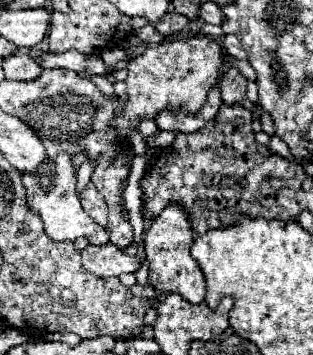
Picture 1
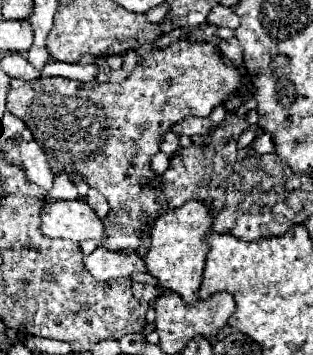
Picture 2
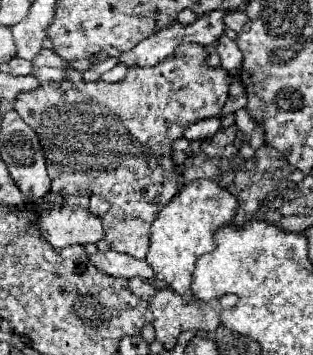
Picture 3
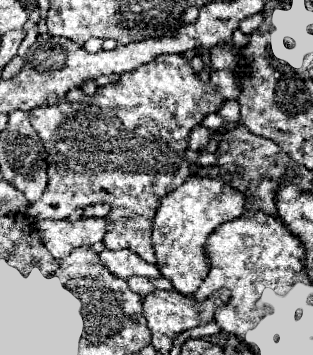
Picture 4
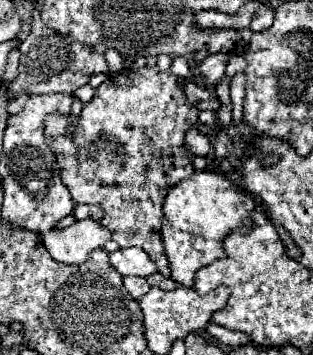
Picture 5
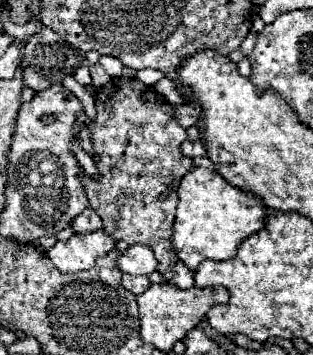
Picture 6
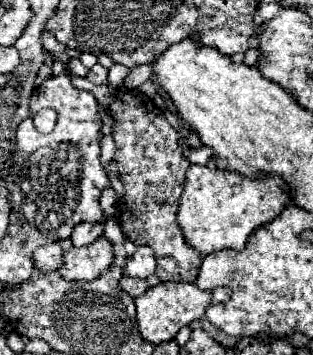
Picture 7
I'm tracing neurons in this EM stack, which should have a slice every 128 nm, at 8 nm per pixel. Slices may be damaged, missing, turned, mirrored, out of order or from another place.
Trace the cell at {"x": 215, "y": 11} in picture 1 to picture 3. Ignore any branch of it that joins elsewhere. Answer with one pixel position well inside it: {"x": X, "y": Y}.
{"x": 236, "y": 21}

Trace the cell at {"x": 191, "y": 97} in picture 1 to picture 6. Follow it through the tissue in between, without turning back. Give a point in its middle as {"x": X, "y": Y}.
{"x": 136, "y": 134}

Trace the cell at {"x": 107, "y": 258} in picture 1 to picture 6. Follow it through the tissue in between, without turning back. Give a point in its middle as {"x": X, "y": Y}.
{"x": 139, "y": 259}

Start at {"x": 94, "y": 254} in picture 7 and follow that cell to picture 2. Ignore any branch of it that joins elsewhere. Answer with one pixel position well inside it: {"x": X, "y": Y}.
{"x": 76, "y": 221}

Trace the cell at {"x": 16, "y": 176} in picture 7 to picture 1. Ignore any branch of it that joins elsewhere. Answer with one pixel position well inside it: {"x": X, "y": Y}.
{"x": 21, "y": 147}

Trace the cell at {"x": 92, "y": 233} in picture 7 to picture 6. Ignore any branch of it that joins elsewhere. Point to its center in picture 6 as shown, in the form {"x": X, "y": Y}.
{"x": 88, "y": 222}

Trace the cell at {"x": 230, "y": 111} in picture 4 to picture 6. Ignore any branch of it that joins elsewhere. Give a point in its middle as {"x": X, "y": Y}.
{"x": 166, "y": 88}

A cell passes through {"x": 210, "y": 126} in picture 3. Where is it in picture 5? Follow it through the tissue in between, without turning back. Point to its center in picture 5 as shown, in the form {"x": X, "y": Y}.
{"x": 197, "y": 143}

